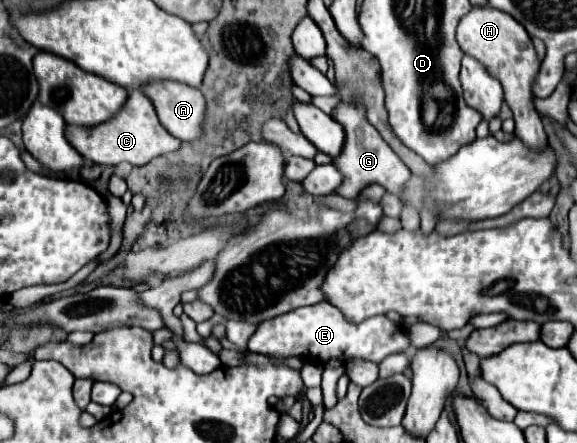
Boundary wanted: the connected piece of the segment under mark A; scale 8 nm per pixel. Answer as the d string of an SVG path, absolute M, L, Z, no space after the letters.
M154 81L144 87L144 93L152 99L170 135L180 141L196 141L204 135L206 99L198 89L176 81Z

